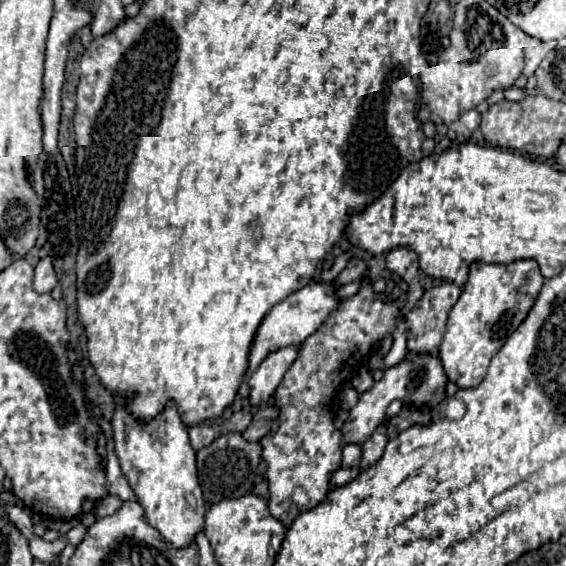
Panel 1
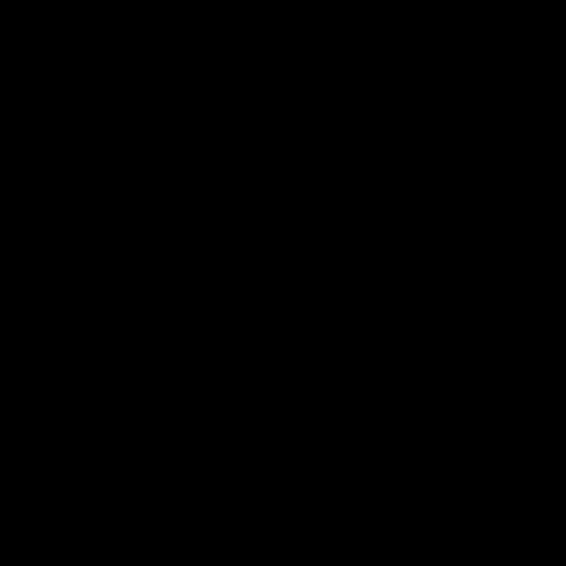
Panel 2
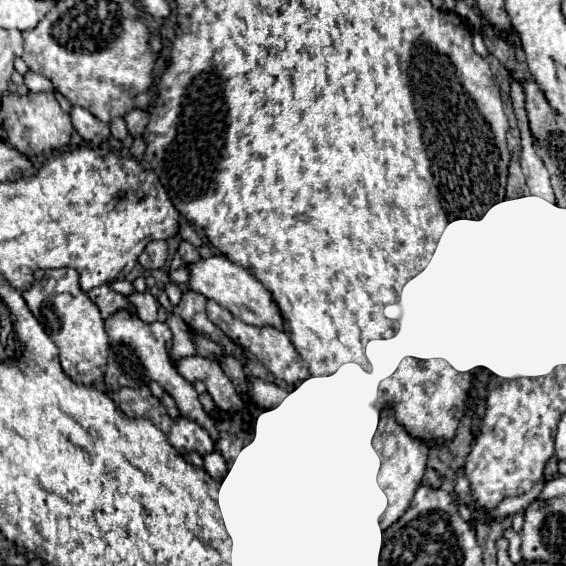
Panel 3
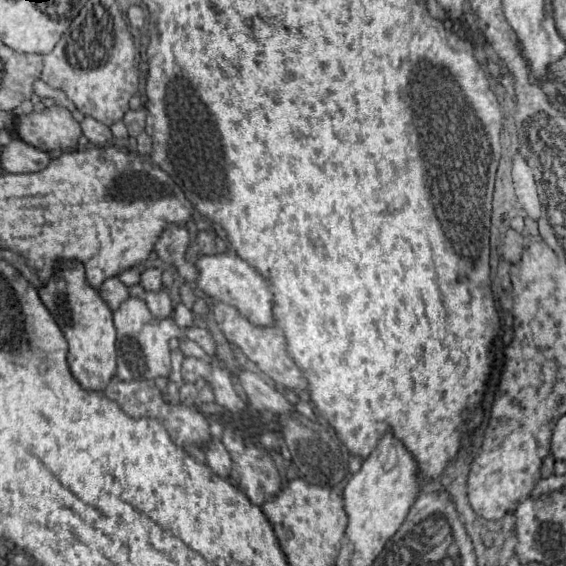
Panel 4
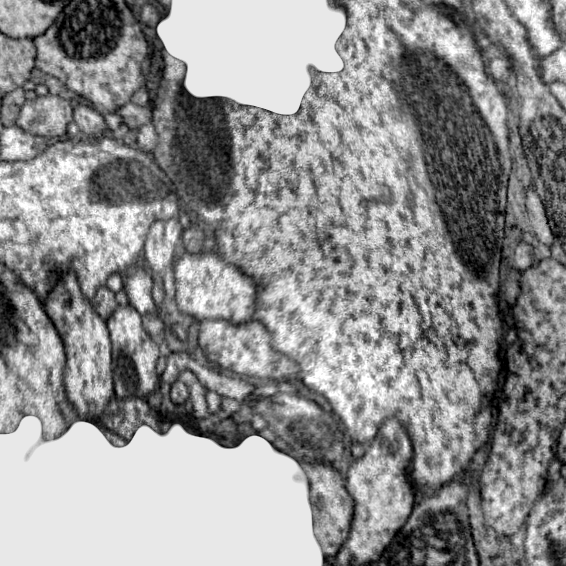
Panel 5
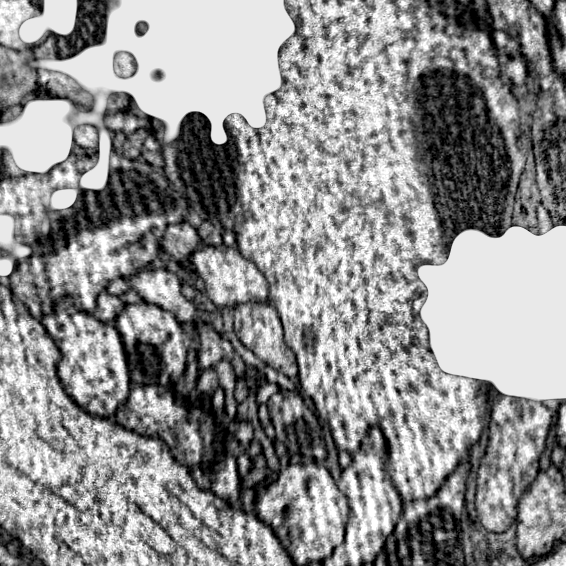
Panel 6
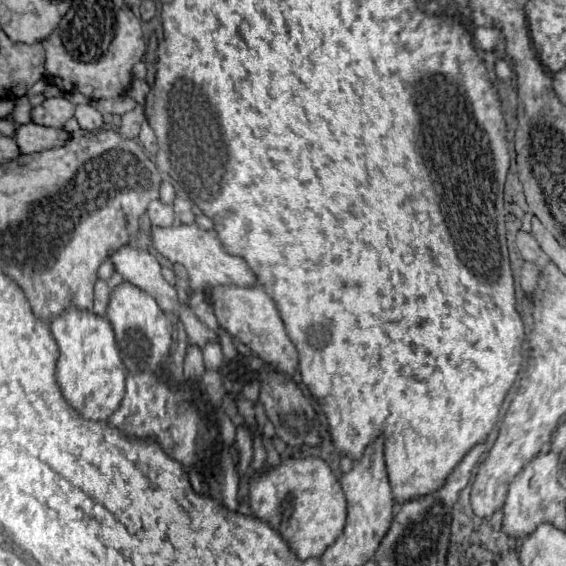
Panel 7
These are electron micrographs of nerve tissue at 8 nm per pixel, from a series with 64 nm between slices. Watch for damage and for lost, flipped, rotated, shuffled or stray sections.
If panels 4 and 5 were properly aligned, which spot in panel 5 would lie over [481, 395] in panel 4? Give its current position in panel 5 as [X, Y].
[481, 398]

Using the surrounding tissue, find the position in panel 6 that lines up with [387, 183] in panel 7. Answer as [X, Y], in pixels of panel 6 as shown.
[373, 175]

